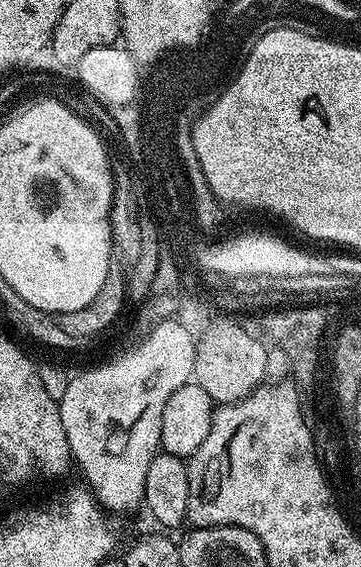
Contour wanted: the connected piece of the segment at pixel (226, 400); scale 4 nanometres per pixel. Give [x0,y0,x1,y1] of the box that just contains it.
[193,324,264,405]

